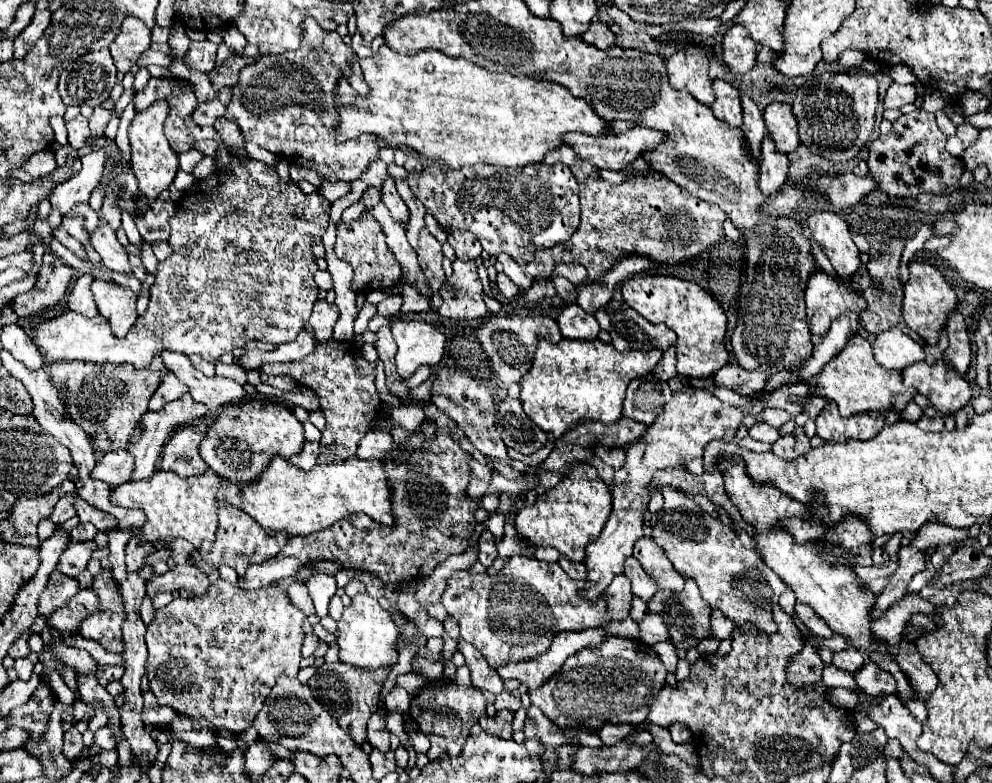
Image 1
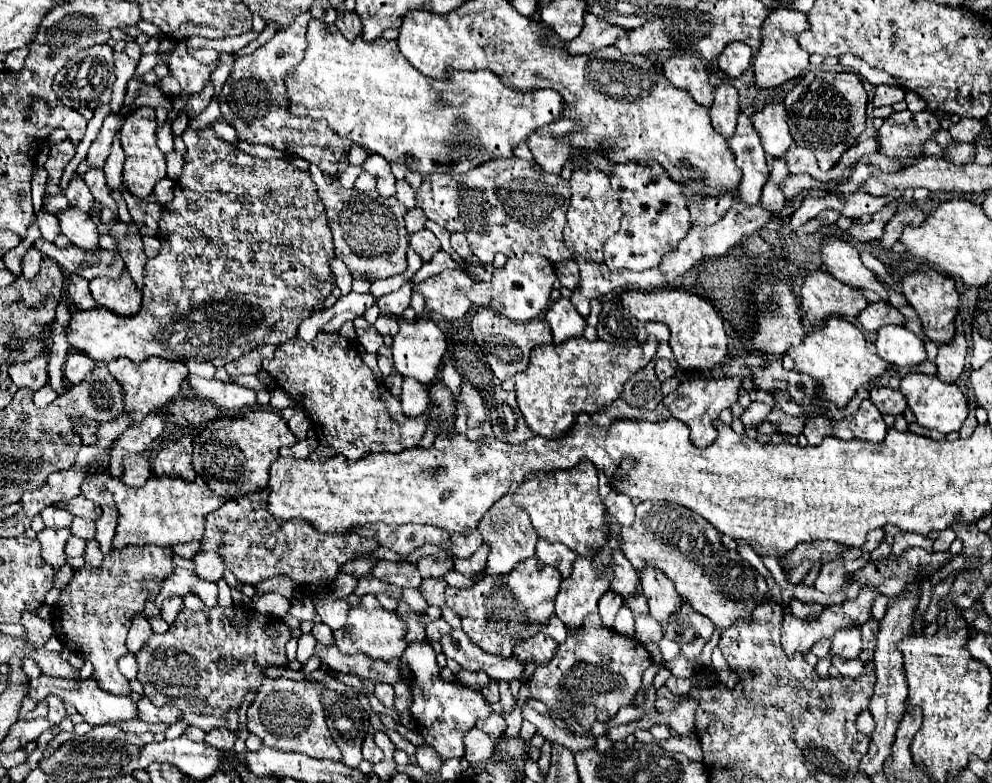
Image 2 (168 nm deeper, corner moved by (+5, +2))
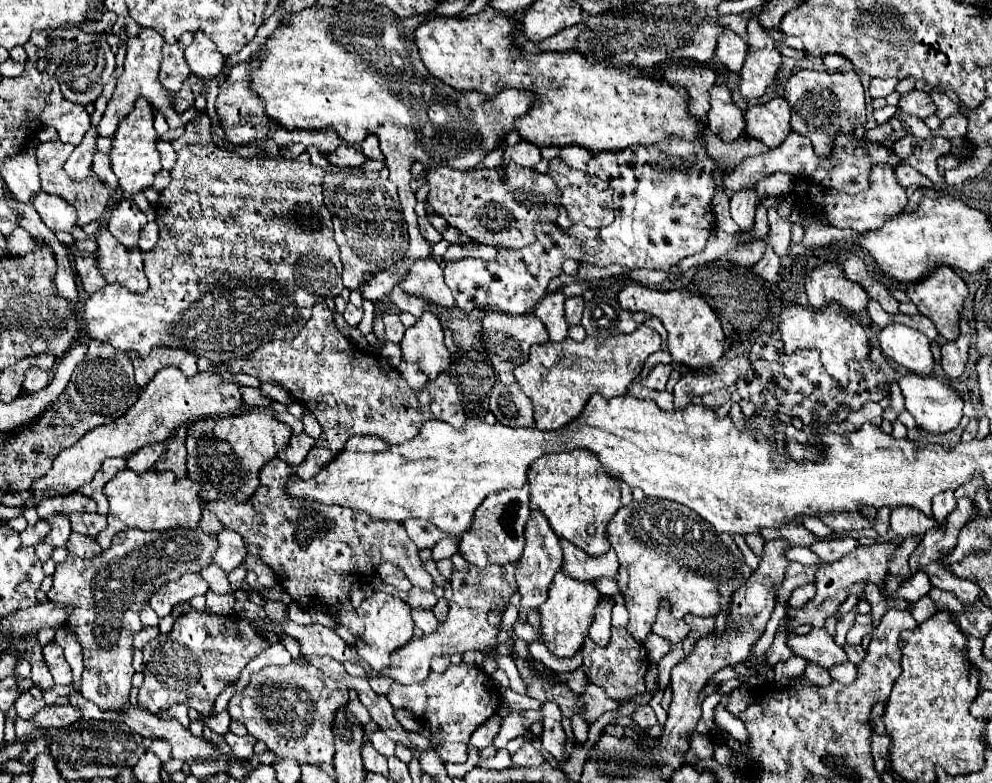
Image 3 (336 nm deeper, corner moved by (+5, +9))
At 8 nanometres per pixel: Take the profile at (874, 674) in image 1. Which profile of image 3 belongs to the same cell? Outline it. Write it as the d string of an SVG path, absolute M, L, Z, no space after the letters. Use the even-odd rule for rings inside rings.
M825 627L821 629L811 629L807 635L791 635L789 637L791 649L795 649L797 655L805 657L807 661L815 661L821 667L829 669L837 663L847 661L847 653L843 647L839 647L833 637L827 633Z

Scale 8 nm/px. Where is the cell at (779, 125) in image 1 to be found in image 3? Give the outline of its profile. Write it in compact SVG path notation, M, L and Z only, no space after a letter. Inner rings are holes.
M781 97L771 99L769 103L763 103L763 105L749 107L745 113L747 133L763 141L767 147L775 149L791 133L789 117L791 117L791 109L787 101Z

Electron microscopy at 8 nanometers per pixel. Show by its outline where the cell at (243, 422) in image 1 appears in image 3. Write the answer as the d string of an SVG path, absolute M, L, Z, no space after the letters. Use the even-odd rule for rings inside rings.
M245 411L231 417L195 421L187 433L187 475L203 483L201 501L247 501L259 487L261 467L287 447L291 435L291 427L277 421L271 411Z

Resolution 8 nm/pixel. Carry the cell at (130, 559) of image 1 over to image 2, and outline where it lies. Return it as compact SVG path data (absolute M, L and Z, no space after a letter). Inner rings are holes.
M129 545L122 548L127 556L137 558L125 558L123 550L113 550L103 560L103 566L83 566L75 570L67 588L59 596L51 618L53 636L71 652L83 656L83 660L89 660L93 664L91 676L99 688L117 696L131 696L129 680L117 668L117 660L127 654L125 638L131 628L131 620L145 610L147 602L155 600L161 582L171 576L175 568L171 548L162 547L163 560L153 560L153 550L149 554L151 560L143 560L138 555L145 546ZM69 612L75 618L69 618Z

